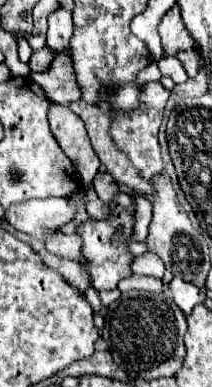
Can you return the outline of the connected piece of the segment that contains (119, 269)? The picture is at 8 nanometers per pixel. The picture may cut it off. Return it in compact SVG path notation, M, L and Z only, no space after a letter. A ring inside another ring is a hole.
M113 206L111 208L111 220L103 220L103 222L89 222L89 224L83 224L77 234L83 238L83 252L85 252L85 258L89 262L89 274L91 274L91 280L93 280L93 286L101 292L101 290L115 290L117 282L131 276L131 270L129 270L129 264L133 260L133 256L129 254L127 250L127 242L131 238L131 232L133 232L133 218L135 218L135 210L125 210L121 206ZM117 226L123 226L125 228L125 238L119 242L119 244L111 244L111 236L115 232Z

